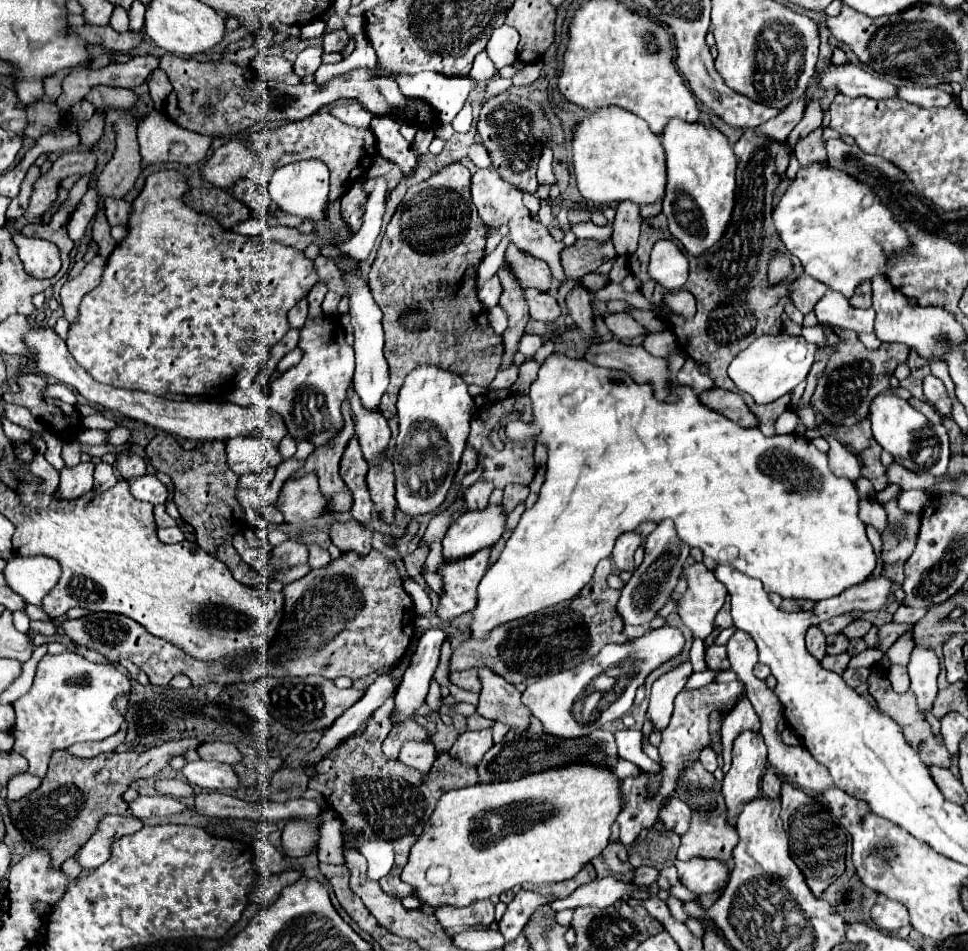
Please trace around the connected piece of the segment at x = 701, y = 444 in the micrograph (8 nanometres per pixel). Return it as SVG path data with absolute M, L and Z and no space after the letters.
M550 355L540 371L538 379L530 387L530 399L534 407L534 423L522 423L522 421L512 421L506 425L506 437L508 441L514 443L524 443L528 437L534 437L534 441L542 441L548 447L548 473L546 481L540 489L540 499L536 501L534 507L526 509L524 515L520 517L520 523L516 525L512 537L506 543L506 549L502 551L500 559L486 571L478 585L478 605L472 611L472 621L470 621L470 637L474 639L488 639L490 631L498 625L504 625L512 619L520 619L532 613L538 613L540 609L552 607L560 601L574 599L592 579L592 573L598 565L600 559L610 557L612 547L624 531L634 531L642 521L662 521L662 519L672 519L676 523L676 531L684 543L690 547L702 549L706 557L712 557L718 565L730 565L750 577L756 577L764 583L764 589L768 593L778 593L786 599L810 599L810 601L822 601L828 597L840 595L844 589L854 587L864 583L872 571L876 569L876 553L866 537L864 523L858 517L858 507L860 507L860 497L854 481L846 477L836 477L830 467L828 467L828 455L818 451L808 439L802 439L800 435L764 435L760 429L744 429L738 423L732 423L730 419L724 419L724 415L716 411L708 411L700 401L698 395L692 391L692 387L682 387L678 383L672 385L672 391L680 397L678 403L660 403L652 395L652 387L646 385L636 385L624 371L608 371L608 369L598 369L596 365L588 361L574 361L564 355Z

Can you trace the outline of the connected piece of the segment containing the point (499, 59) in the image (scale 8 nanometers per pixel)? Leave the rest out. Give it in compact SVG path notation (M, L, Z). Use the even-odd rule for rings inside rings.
M500 27L500 29L492 31L486 53L492 59L492 63L498 69L502 69L502 67L518 61L516 47L518 47L518 31L512 27Z

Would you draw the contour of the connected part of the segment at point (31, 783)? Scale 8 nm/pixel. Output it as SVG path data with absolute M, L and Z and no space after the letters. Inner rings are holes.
M24 773L24 775L14 775L8 783L8 799L10 801L16 801L16 799L22 799L26 797L28 793L36 791L40 787L42 779L30 775L30 773Z

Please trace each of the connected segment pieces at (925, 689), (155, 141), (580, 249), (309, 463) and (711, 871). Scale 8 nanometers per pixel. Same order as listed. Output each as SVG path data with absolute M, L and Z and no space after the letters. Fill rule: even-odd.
M916 645L910 655L908 673L910 673L910 681L912 681L912 691L918 697L920 711L926 713L926 709L932 707L932 703L936 699L936 691L938 691L936 689L936 681L938 681L938 673L940 673L938 655L926 645Z
M156 109L144 117L144 123L140 123L140 155L146 167L158 165L158 163L184 163L184 165L200 163L206 159L210 143L212 143L212 137L196 135L194 131L188 131L176 125L174 121L170 121L164 113L158 113Z
M578 239L574 245L564 247L560 253L560 263L566 275L574 281L580 281L586 273L598 269L602 263L616 257L612 241L594 241L594 239Z
M344 401L342 403L342 419L344 419L342 431L336 435L336 439L330 439L328 443L318 447L306 459L306 465L298 471L298 473L318 471L320 489L322 489L324 495L336 495L336 491L342 491L346 487L346 483L338 475L338 465L340 465L340 457L342 457L342 453L346 449L348 439L354 435L354 417L350 413L352 413L350 403Z
M692 859L688 863L676 861L674 865L682 883L698 895L720 891L720 881L726 881L730 875L730 869L714 859Z

